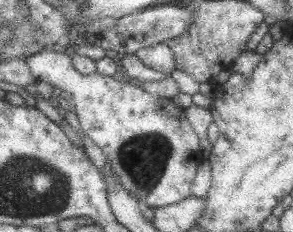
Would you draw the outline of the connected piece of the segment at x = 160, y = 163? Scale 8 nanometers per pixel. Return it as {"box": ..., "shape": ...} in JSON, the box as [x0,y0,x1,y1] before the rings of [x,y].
{"box":[23,49,204,208],"shape":[[[42,49],[28,55],[23,61],[36,81],[43,80],[56,86],[57,91],[64,90],[71,94],[70,102],[84,137],[101,148],[118,183],[138,202],[144,202],[149,208],[166,207],[190,195],[196,168],[204,158],[200,152],[199,138],[187,121],[185,108],[178,106],[171,98],[153,96],[132,81],[116,81],[111,76],[96,72],[84,75],[72,66],[70,55],[65,53]]]}

